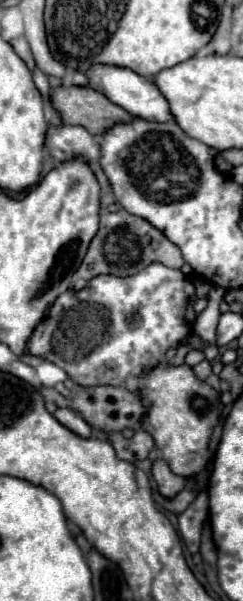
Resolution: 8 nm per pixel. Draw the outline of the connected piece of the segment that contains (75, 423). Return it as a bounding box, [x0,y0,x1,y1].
[54,408,92,438]

